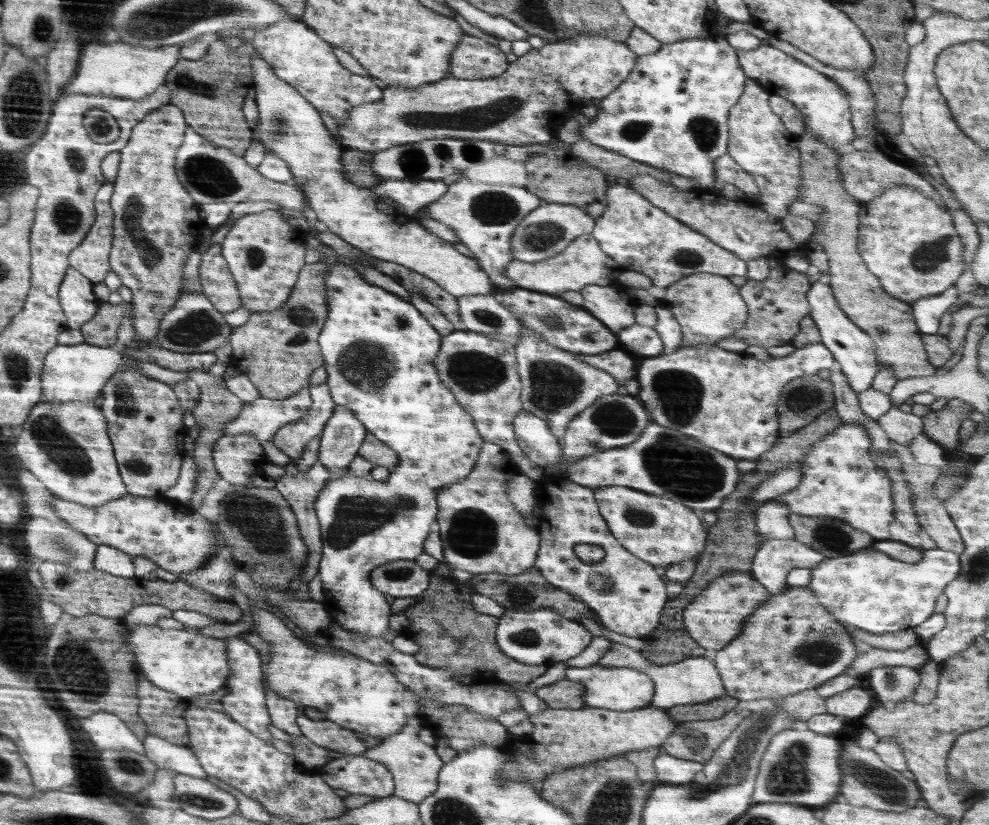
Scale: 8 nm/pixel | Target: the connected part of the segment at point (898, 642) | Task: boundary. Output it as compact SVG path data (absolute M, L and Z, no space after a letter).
M848 628L850 636L868 643L871 647L884 650L906 650L916 644L920 644L919 636L914 630L903 630L902 632L874 634L862 631L861 628Z

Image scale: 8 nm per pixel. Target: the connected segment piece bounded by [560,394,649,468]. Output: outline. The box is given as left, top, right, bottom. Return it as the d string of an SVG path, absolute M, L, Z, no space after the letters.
M636 395L604 396L580 412L568 424L563 443L561 443L563 462L560 463L560 466L564 468L568 463L574 463L584 456L593 456L612 448L633 444L642 435L642 431L647 428L648 424L646 409Z

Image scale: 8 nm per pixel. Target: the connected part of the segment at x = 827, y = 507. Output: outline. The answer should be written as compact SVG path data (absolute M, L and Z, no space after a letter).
M843 423L828 435L824 435L822 441L814 444L809 452L805 452L805 458L799 465L804 477L800 479L798 486L788 493L774 497L773 500L782 502L788 508L789 514L828 516L852 528L858 528L872 538L890 538L888 528L895 516L892 479L881 466L878 467L870 459L870 450L873 448L871 443L866 427Z

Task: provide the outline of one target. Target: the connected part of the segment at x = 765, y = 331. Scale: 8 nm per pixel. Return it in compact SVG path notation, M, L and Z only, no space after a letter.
M787 266L772 269L770 274L761 281L747 279L746 283L739 287L739 293L747 306L747 319L742 328L732 333L732 337L742 340L748 346L762 346L762 348L789 344L800 330L799 322L810 312L810 305L807 301L807 292L811 287L810 282L811 278L808 275Z

